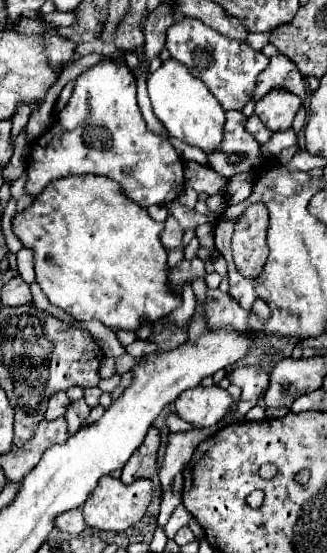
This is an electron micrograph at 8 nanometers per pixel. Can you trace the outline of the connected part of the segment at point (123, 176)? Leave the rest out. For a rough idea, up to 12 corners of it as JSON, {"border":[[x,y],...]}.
{"border":[[123,58],[75,80],[33,144],[25,194],[107,176],[169,204],[183,160],[147,130]]}

